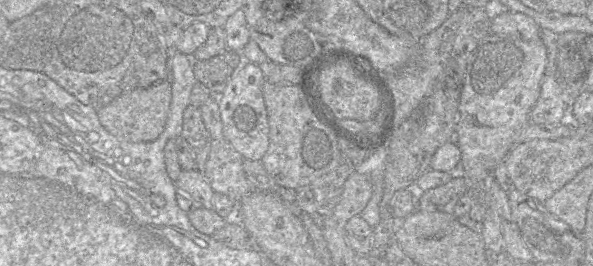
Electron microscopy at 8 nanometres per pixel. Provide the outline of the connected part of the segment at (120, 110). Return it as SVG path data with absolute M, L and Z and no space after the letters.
M169 79L122 94L97 111L101 125L112 135L129 142L151 142L163 132L171 104Z

